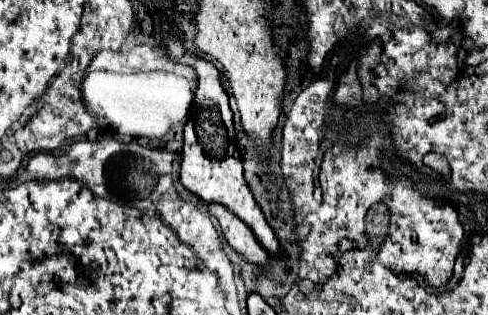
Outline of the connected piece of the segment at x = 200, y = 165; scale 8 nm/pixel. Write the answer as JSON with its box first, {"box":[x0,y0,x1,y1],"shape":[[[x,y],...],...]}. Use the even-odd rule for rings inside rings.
{"box":[168,39,284,259],"shape":[[[174,39],[168,41],[168,51],[172,61],[190,65],[198,73],[198,89],[192,103],[192,113],[184,127],[184,151],[182,151],[182,167],[180,167],[182,185],[198,199],[206,203],[220,203],[226,209],[230,209],[238,219],[242,219],[254,231],[258,243],[274,259],[282,259],[284,257],[282,247],[244,181],[242,155],[240,155],[236,135],[234,135],[234,125],[232,125],[232,109],[228,105],[228,95],[220,83],[216,67],[190,53],[184,53],[184,47],[180,41],[174,41]]]}

